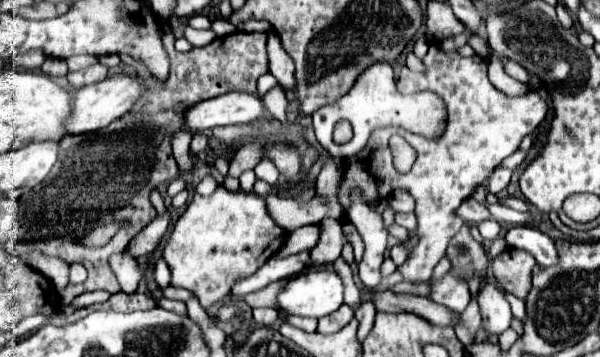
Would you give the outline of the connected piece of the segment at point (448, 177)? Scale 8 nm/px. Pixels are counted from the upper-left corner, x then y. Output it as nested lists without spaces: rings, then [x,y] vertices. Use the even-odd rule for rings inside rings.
[[[464,33],[448,37],[444,41],[434,41],[434,43],[430,43],[430,49],[422,59],[422,63],[424,63],[422,73],[414,73],[408,67],[402,67],[402,71],[400,71],[400,77],[398,77],[398,83],[396,83],[400,93],[416,93],[416,91],[430,89],[430,91],[436,91],[446,101],[446,107],[448,107],[448,127],[446,127],[446,133],[440,139],[422,139],[420,135],[414,135],[414,133],[406,131],[406,141],[418,153],[418,159],[416,159],[416,163],[412,165],[412,169],[408,173],[398,173],[392,165],[392,155],[388,151],[388,139],[394,133],[394,129],[390,129],[390,131],[388,129],[386,131],[378,129],[378,131],[372,133],[372,137],[368,139],[368,145],[366,145],[366,149],[370,153],[368,157],[356,157],[356,159],[350,157],[350,159],[344,161],[344,165],[346,165],[344,167],[344,177],[342,177],[342,183],[338,187],[338,201],[342,205],[344,217],[348,213],[350,193],[354,189],[360,191],[360,195],[366,203],[378,203],[380,199],[386,199],[396,189],[408,191],[414,197],[416,202],[414,212],[416,221],[418,221],[416,233],[418,233],[420,241],[418,241],[414,253],[410,255],[410,259],[400,267],[406,281],[428,281],[432,277],[432,269],[444,257],[448,241],[464,225],[464,221],[456,215],[456,209],[460,207],[460,203],[464,199],[468,199],[478,185],[482,185],[482,181],[490,175],[490,171],[500,161],[504,161],[506,157],[510,157],[518,149],[520,141],[540,125],[540,121],[546,117],[546,109],[548,109],[544,99],[538,93],[528,93],[528,95],[522,95],[522,97],[508,97],[502,91],[498,91],[488,81],[488,65],[486,63],[482,65],[482,59],[476,57],[476,55],[474,57],[462,57],[458,53],[458,49],[462,45],[466,45],[466,35]]]

